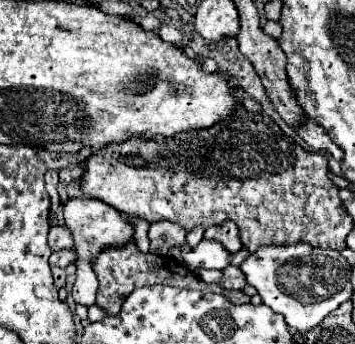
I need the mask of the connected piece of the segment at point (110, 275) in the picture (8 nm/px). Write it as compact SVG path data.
M135 241L125 243L123 247L107 247L101 253L97 253L93 259L93 271L99 279L99 289L97 289L97 301L95 305L101 307L107 315L117 315L121 311L123 301L129 297L129 293L137 287L145 285L171 285L171 287L181 287L181 289L207 289L213 293L223 293L231 303L249 303L249 297L243 291L227 291L221 289L219 285L209 285L201 281L197 275L191 271L183 269L183 265L177 265L173 257L163 257L163 255L153 255L153 253L141 253L135 245Z

